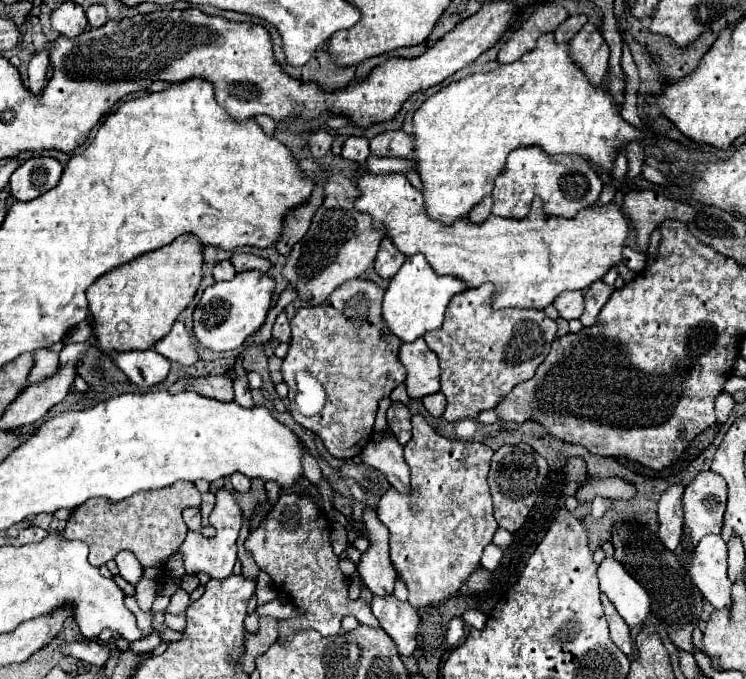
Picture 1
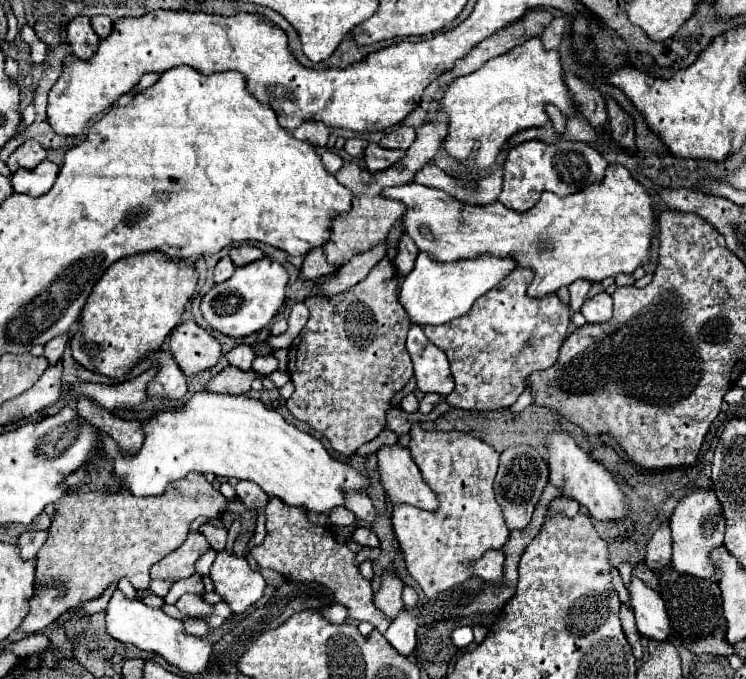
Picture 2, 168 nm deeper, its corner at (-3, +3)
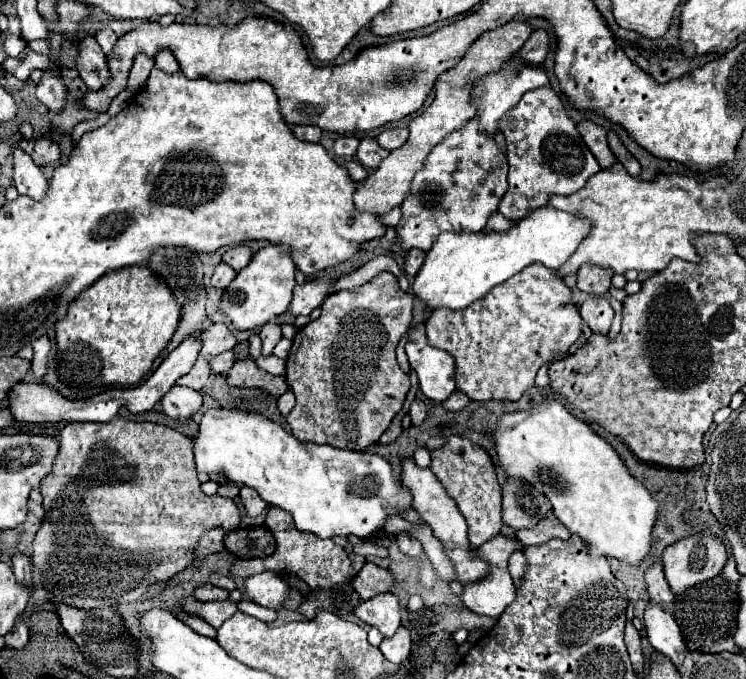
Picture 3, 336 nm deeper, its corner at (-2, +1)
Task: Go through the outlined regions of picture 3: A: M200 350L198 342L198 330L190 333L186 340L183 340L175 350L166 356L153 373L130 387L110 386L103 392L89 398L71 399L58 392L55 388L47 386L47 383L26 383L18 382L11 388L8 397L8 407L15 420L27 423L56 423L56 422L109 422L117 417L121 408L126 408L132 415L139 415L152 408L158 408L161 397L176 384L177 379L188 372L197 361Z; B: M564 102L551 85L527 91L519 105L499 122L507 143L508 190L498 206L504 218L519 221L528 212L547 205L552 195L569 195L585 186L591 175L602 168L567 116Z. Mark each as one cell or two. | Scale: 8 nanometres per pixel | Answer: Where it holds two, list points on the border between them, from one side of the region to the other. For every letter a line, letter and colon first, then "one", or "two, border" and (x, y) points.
A: one
B: one

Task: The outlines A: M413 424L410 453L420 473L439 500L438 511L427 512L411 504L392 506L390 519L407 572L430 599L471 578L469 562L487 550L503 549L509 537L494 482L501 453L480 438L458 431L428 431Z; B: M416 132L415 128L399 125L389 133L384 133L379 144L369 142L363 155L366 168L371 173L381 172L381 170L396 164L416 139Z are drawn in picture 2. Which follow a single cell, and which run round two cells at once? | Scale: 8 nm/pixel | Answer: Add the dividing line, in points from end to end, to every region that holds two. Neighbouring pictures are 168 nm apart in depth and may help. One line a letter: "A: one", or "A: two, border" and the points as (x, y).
A: one
B: two, border (378, 145), (391, 148), (404, 151)

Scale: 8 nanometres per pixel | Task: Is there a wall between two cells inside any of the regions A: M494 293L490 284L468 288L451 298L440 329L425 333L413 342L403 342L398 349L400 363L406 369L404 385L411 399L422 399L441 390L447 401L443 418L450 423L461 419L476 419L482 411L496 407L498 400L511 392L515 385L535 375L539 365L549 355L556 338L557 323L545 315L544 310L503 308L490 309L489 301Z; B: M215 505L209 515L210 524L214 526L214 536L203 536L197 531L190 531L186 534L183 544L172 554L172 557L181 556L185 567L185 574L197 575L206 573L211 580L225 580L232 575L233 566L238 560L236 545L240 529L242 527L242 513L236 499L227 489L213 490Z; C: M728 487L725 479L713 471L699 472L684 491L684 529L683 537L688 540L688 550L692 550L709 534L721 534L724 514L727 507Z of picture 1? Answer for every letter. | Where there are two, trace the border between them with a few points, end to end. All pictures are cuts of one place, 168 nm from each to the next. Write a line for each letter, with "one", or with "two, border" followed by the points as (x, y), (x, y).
A: two, border (424, 337), (424, 341), (437, 358), (440, 389)
B: one
C: one

